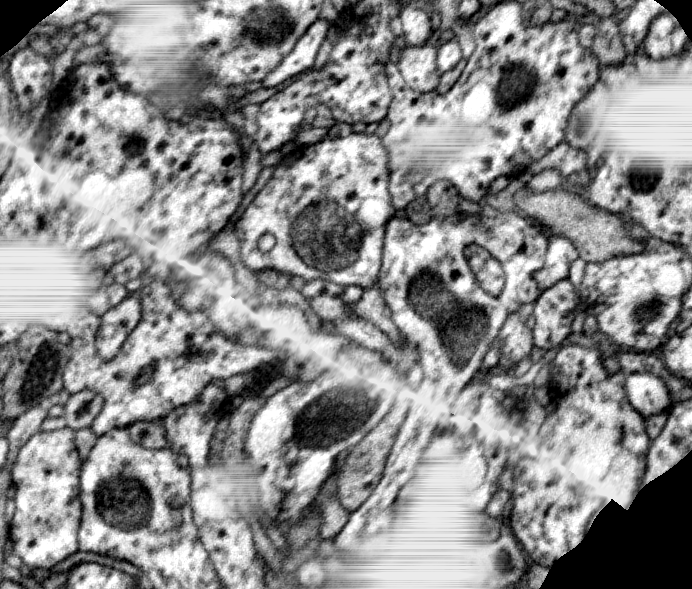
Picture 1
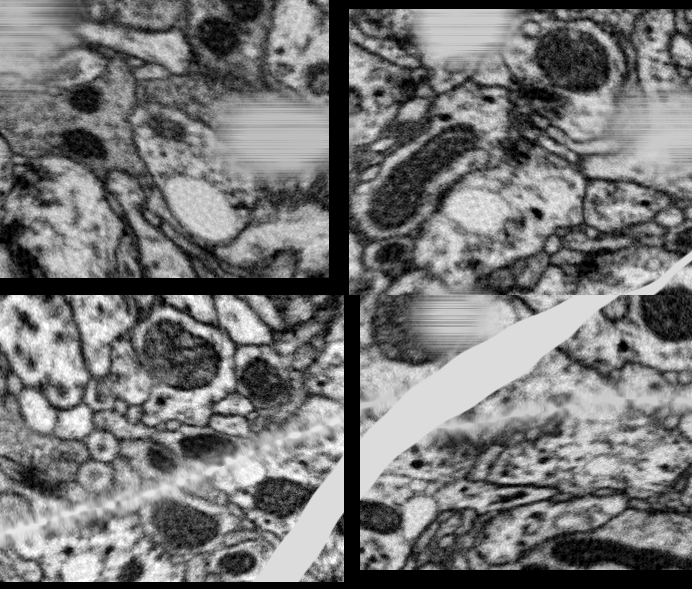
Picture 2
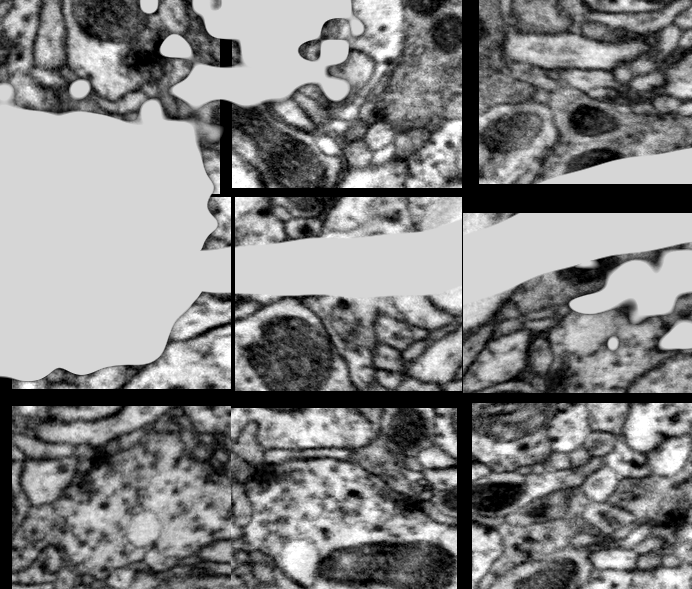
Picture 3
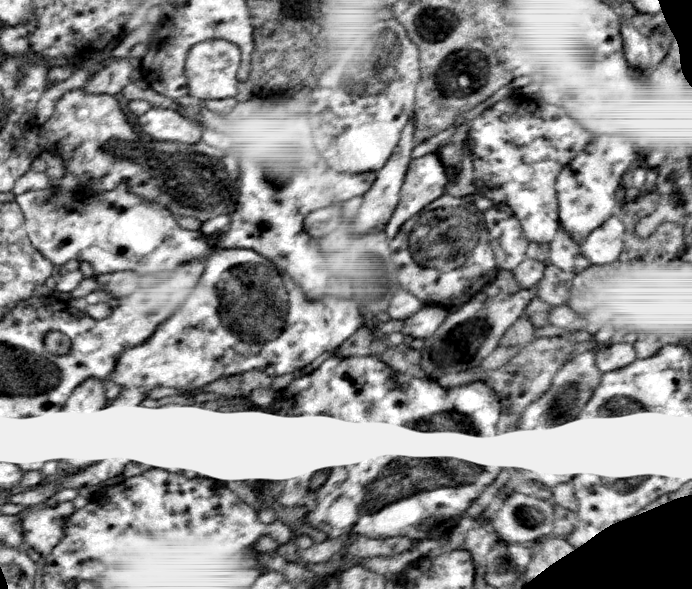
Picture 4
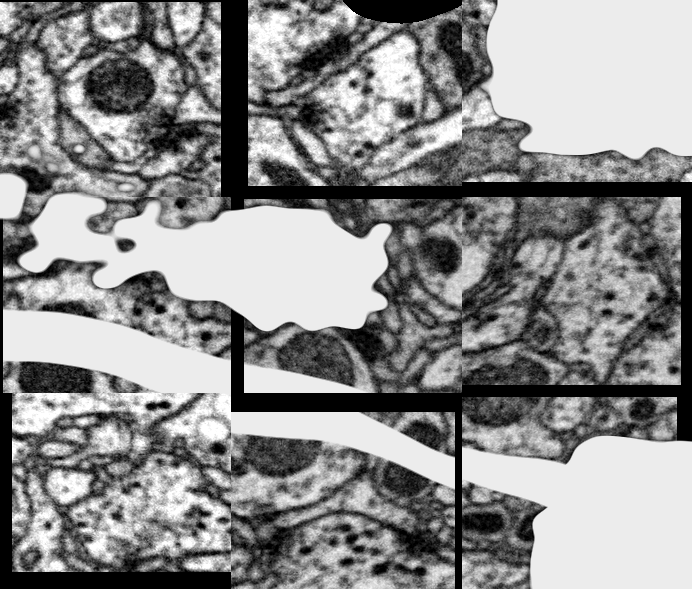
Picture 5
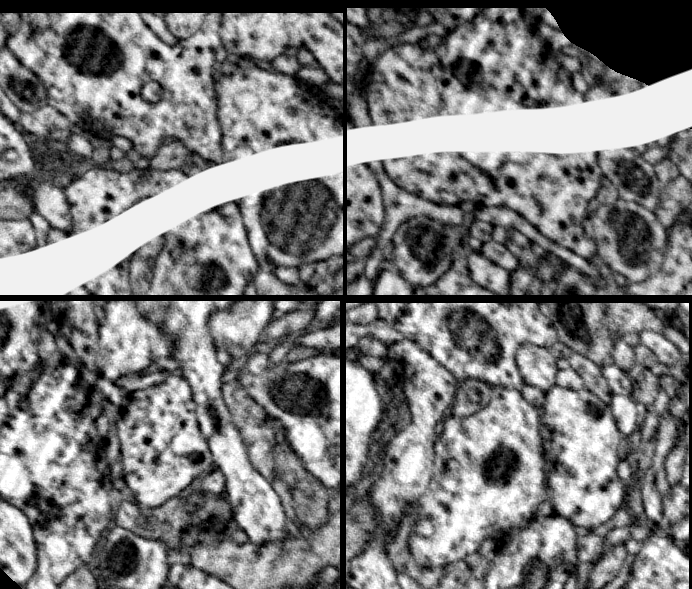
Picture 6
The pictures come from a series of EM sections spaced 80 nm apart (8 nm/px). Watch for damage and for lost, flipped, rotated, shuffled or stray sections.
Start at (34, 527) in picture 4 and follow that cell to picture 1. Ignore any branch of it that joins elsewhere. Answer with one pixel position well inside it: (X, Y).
(416, 26)

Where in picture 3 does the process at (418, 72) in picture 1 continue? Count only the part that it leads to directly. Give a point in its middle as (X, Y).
(110, 374)

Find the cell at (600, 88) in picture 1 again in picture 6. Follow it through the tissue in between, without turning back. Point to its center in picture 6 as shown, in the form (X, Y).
(26, 90)

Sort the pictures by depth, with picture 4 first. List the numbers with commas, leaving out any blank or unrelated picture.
4, 3, 2, 5, 6, 1

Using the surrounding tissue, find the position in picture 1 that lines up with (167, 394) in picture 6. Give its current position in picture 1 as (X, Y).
(472, 406)

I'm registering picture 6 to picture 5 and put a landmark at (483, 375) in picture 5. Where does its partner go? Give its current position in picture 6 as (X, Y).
(448, 329)

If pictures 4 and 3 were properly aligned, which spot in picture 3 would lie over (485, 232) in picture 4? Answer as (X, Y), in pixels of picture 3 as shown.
(548, 416)

